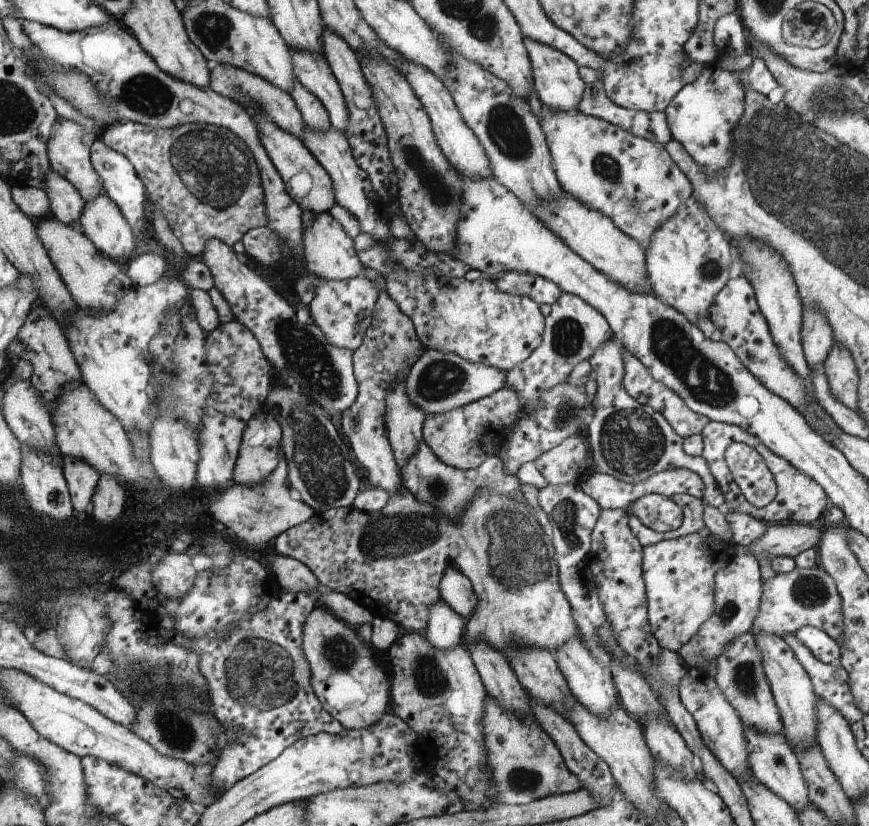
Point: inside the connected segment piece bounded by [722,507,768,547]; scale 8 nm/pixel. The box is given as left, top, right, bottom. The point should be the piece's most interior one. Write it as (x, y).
(745, 529)

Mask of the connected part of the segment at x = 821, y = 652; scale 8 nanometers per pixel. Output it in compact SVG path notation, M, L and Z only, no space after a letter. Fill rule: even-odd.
M811 626L802 627L795 632L795 635L823 663L838 662L841 657L841 646L822 629Z

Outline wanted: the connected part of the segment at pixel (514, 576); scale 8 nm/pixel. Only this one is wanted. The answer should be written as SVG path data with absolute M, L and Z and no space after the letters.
M403 485L400 490L396 491L388 499L387 505L381 511L364 512L352 504L349 507L331 508L328 511L315 512L314 516L305 523L292 527L289 531L278 535L271 548L280 555L292 557L308 566L312 574L316 576L318 583L327 586L332 592L349 596L354 602L366 607L374 617L384 617L393 620L402 628L402 632L424 632L429 615L429 606L441 599L439 585L445 567L454 565L456 569L461 570L469 577L478 600L476 611L469 616L466 624L464 644L488 643L502 652L504 656L507 656L505 652L513 650L514 647L540 647L553 652L557 646L563 645L570 639L578 639L581 642L582 624L578 624L578 616L574 616L574 604L570 604L570 596L566 596L566 588L562 588L561 565L558 564L557 552L552 539L546 535L546 532L543 532L542 526L538 523L538 519L535 518L535 513L531 511L530 507L527 507L526 503L523 503L522 500L517 501L508 495L500 494L488 487L476 489L465 509L455 519L451 519L443 515L442 512L438 512L433 504L419 501Z

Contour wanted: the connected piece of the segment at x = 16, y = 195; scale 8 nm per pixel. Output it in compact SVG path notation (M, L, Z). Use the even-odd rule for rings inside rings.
M16 184L12 186L12 195L18 208L35 221L51 216L49 198L44 189Z

